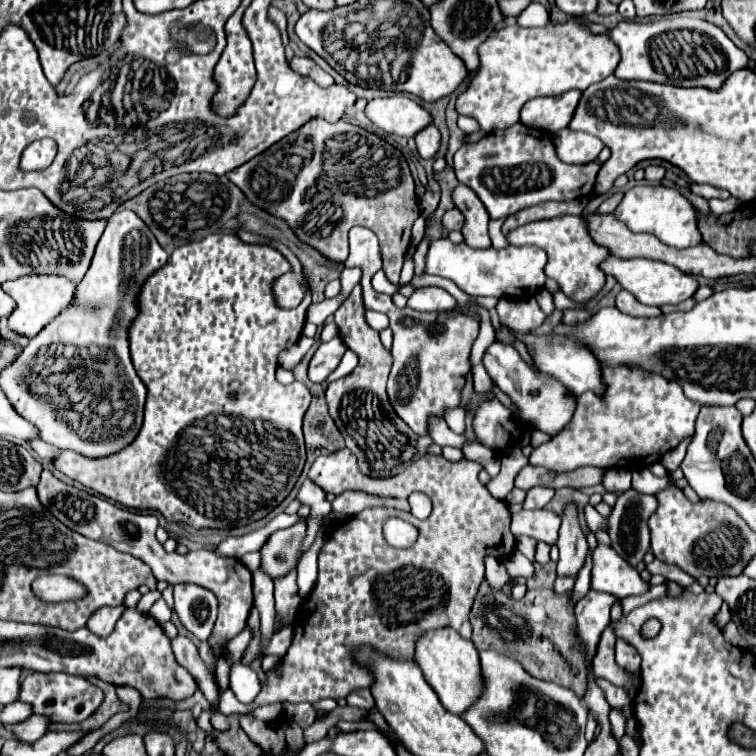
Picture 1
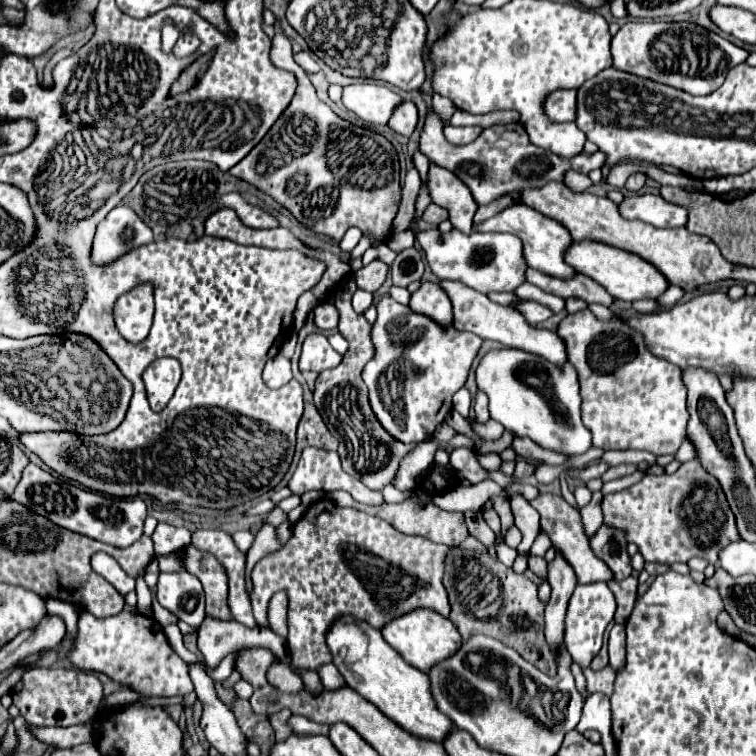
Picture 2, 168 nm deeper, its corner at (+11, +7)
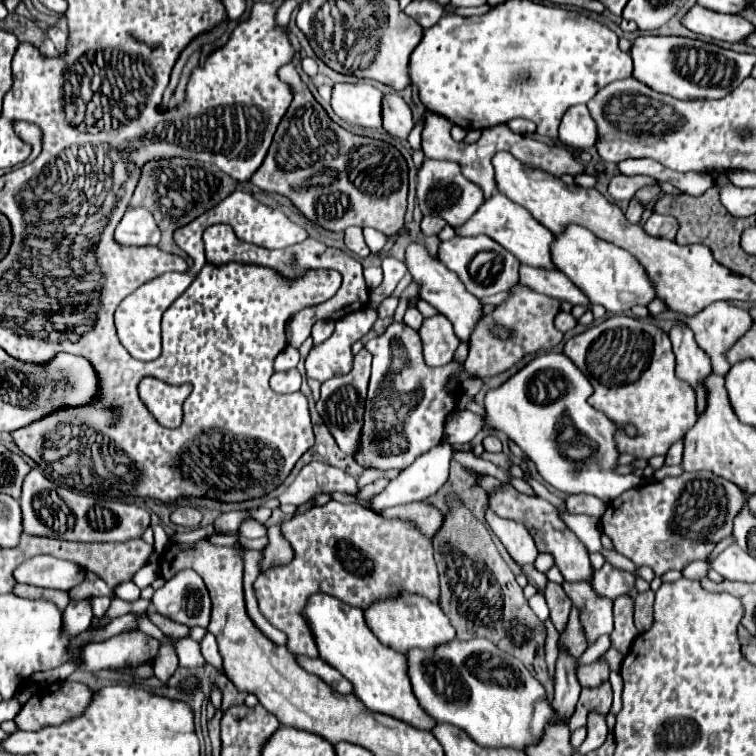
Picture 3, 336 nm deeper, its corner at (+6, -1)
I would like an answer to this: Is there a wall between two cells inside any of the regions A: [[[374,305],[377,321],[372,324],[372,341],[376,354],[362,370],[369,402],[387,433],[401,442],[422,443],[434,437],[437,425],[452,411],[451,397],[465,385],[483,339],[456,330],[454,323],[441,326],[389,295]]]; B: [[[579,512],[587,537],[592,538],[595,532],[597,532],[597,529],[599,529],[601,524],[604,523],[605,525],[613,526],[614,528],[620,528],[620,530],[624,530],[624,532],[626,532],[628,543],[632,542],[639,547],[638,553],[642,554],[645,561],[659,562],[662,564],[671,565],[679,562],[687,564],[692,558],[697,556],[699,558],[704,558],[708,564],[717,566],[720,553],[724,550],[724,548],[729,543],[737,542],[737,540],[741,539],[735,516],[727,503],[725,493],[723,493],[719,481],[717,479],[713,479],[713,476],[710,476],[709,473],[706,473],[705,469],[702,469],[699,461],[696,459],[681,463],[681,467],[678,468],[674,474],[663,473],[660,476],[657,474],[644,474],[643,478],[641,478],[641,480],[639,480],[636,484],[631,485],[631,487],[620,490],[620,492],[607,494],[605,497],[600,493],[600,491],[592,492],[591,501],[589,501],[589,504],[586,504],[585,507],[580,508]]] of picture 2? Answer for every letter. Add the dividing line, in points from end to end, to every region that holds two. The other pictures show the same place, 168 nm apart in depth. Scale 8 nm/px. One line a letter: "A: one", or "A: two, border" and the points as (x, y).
A: one
B: two, border (604, 497), (601, 500), (601, 513), (604, 522)

